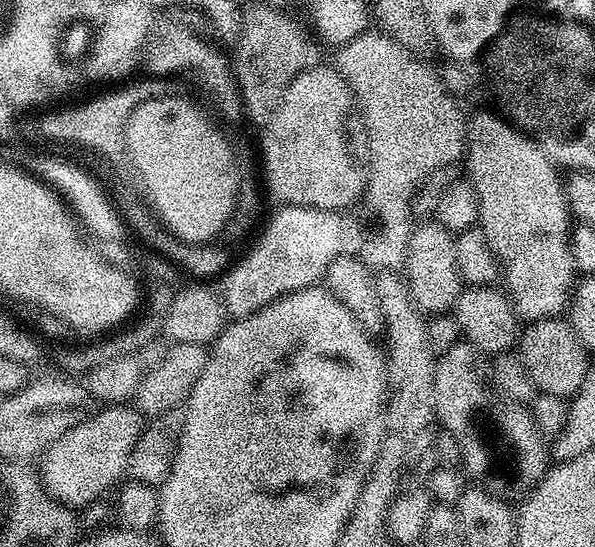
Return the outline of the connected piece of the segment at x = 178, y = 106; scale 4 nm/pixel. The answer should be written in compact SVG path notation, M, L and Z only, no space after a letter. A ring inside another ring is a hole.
M156 97L140 103L126 125L124 150L146 188L149 205L158 221L180 242L210 244L223 233L240 193L240 169L235 147L193 106L182 98Z

